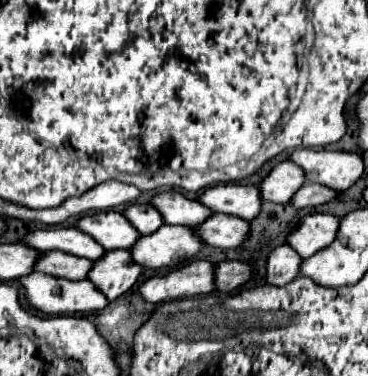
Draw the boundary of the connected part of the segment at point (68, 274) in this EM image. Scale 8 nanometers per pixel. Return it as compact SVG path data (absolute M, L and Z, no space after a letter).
M47 252L41 254L33 266L35 272L45 272L51 276L59 278L69 278L69 280L83 280L87 278L87 270L91 268L91 262L87 258L71 256L65 252Z

